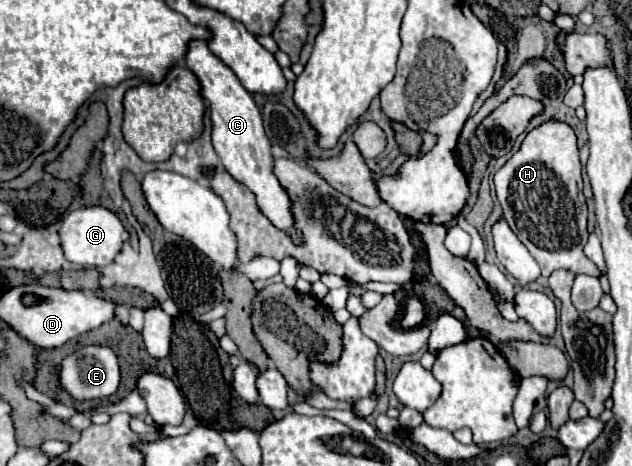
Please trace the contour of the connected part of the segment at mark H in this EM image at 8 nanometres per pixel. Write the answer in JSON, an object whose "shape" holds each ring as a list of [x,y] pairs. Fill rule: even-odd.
{"shape":[[[559,121],[541,125],[539,129],[527,133],[521,149],[495,175],[497,199],[503,207],[503,217],[507,225],[513,229],[513,233],[519,237],[519,241],[535,257],[543,277],[549,277],[553,271],[559,271],[559,269],[567,269],[575,275],[585,273],[591,277],[601,277],[601,271],[597,269],[597,265],[591,259],[587,259],[583,253],[589,233],[587,233],[587,203],[581,193],[583,189],[581,181],[583,179],[581,179],[577,137],[569,125]]]}

